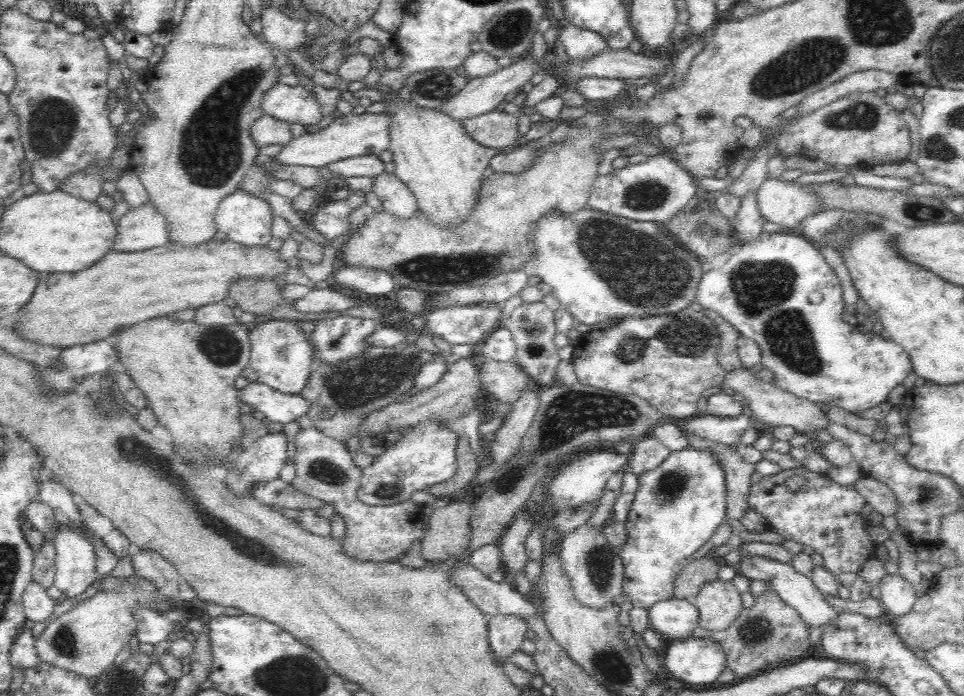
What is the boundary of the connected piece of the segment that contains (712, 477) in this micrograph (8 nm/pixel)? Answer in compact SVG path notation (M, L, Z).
M692 448L671 451L659 468L641 476L628 520L624 524L627 542L620 549L620 559L624 563L623 595L631 600L632 606L648 610L655 602L673 597L675 578L692 560L692 554L702 548L725 521L726 491L723 465L719 458L711 452Z

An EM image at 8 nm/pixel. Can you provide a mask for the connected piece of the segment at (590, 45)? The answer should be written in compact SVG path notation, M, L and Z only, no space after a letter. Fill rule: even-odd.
M569 24L558 31L558 39L570 61L586 61L607 50L608 44L602 36L590 30Z

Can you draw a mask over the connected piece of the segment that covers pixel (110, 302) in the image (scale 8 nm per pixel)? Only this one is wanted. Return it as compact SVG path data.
M210 240L206 244L188 248L166 243L140 252L110 252L104 254L96 264L75 273L47 273L40 277L35 293L15 314L15 333L24 340L44 346L68 348L104 340L124 326L156 317L166 317L186 309L197 309L207 304L224 300L229 296L229 286L244 277L260 277L275 280L276 274L284 277L286 267L298 266L298 257L288 263L279 257L279 250L267 246L242 246L230 240Z

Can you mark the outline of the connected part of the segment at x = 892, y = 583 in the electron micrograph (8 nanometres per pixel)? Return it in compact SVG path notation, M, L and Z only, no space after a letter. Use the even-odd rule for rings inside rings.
M899 573L884 574L878 584L881 592L879 602L884 612L900 618L908 614L916 602L914 587Z

